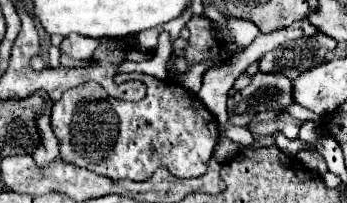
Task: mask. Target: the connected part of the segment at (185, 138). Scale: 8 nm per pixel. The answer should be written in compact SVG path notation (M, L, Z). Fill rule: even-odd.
M118 73L114 81L142 79L148 93L142 101L130 103L110 97L98 83L82 83L68 89L52 105L52 131L60 143L60 157L66 163L120 181L146 181L158 167L168 165L176 177L200 177L218 143L218 123L204 103L170 79L156 79L144 73Z

